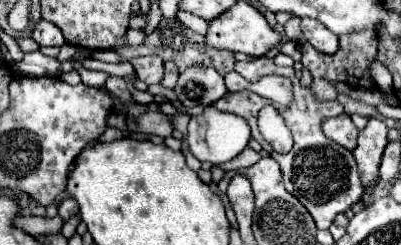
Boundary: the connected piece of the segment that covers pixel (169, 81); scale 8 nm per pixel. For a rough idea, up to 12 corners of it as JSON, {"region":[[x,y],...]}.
{"region":[[166,62],[162,86],[174,88],[178,68],[174,62]]}

